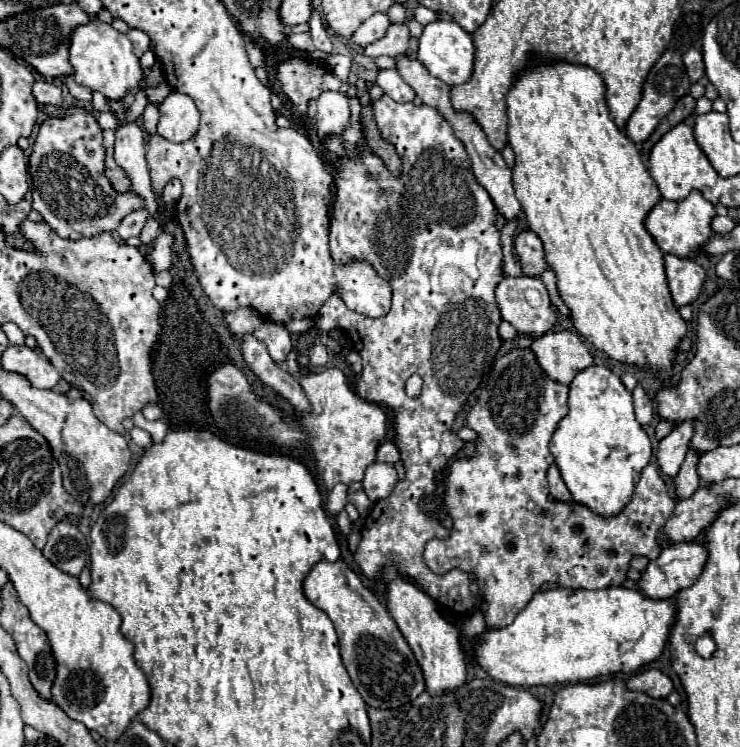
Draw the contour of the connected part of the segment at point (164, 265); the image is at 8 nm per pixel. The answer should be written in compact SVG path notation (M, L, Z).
M165 232L155 240L153 252L147 256L147 262L155 272L161 272L171 268L171 260L173 260L173 236Z

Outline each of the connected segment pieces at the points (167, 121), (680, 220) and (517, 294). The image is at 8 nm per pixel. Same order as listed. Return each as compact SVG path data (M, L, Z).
M171 92L159 108L157 134L169 142L185 142L197 132L197 126L199 112L195 102L181 92Z
M692 190L681 202L671 202L671 200L661 198L647 214L645 228L663 252L673 252L675 256L689 258L689 256L697 254L697 248L701 248L701 244L705 244L705 240L709 240L709 236L713 232L711 230L713 216L715 216L713 204L709 200L705 200L701 196L701 192Z
M505 276L505 280L497 286L497 304L501 308L503 320L513 324L519 334L541 336L557 320L557 310L551 306L547 288L545 288L545 284L539 278L529 278L529 276L513 278L513 276Z

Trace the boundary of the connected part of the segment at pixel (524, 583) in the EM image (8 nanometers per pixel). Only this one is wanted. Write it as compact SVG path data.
M515 348L497 358L489 382L481 388L479 400L467 416L467 426L479 434L479 440L475 442L477 450L469 460L455 460L449 466L445 504L455 528L447 540L429 540L423 558L437 574L445 574L451 568L463 568L465 572L475 574L479 594L487 600L485 618L489 628L511 624L513 616L529 604L533 594L545 582L585 590L621 586L633 556L647 556L649 560L655 560L661 552L659 534L665 520L673 514L675 500L669 494L655 462L643 468L633 500L617 516L603 518L583 504L549 500L547 468L553 464L549 440L559 420L567 414L567 392L569 388L565 384L551 380L541 370L529 348Z

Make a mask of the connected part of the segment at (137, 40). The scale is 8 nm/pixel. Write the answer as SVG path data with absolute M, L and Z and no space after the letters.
M133 28L133 30L129 30L127 36L129 36L129 40L133 42L133 52L135 52L135 54L141 56L141 54L145 54L145 52L149 50L149 36L147 36L145 32Z

